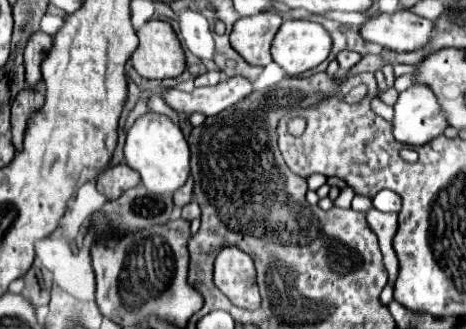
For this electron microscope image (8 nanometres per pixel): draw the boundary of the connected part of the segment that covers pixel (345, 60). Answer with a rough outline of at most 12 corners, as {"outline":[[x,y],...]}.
{"outline":[[341,51],[337,55],[339,67],[349,69],[361,59],[359,53]]}

